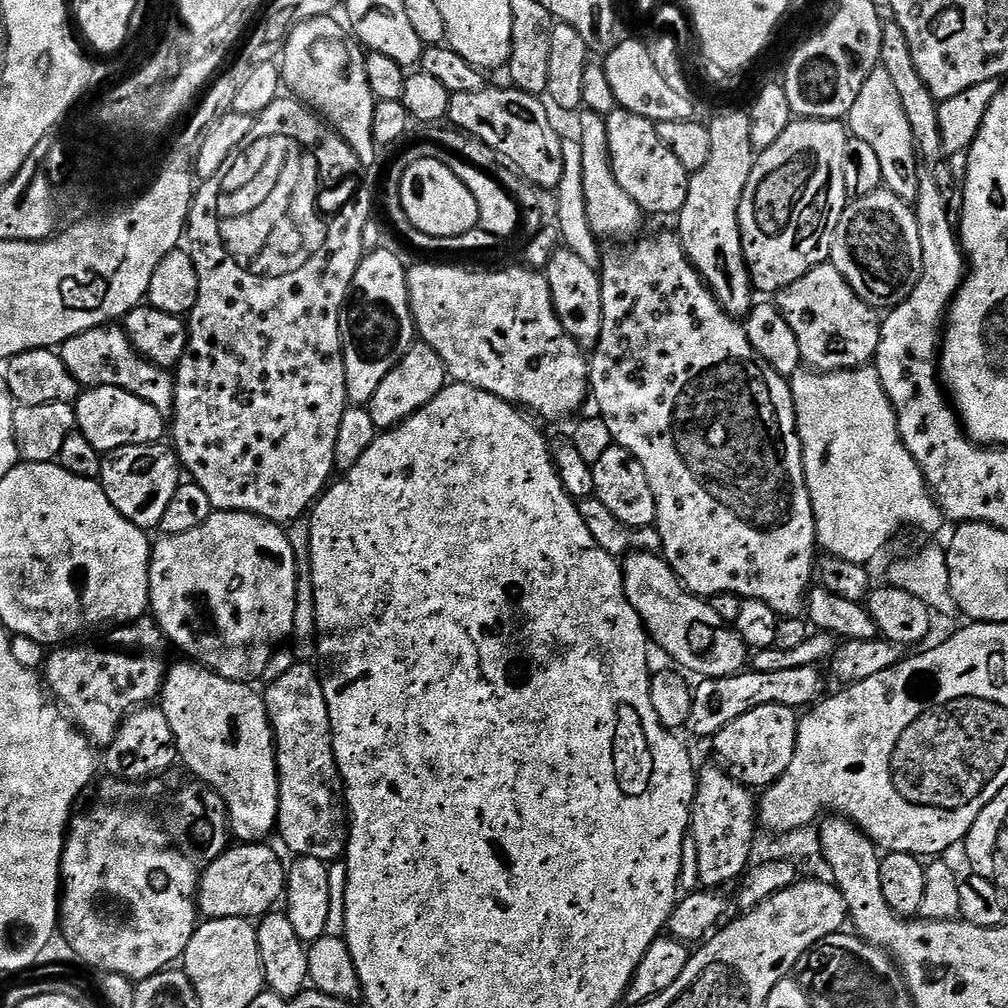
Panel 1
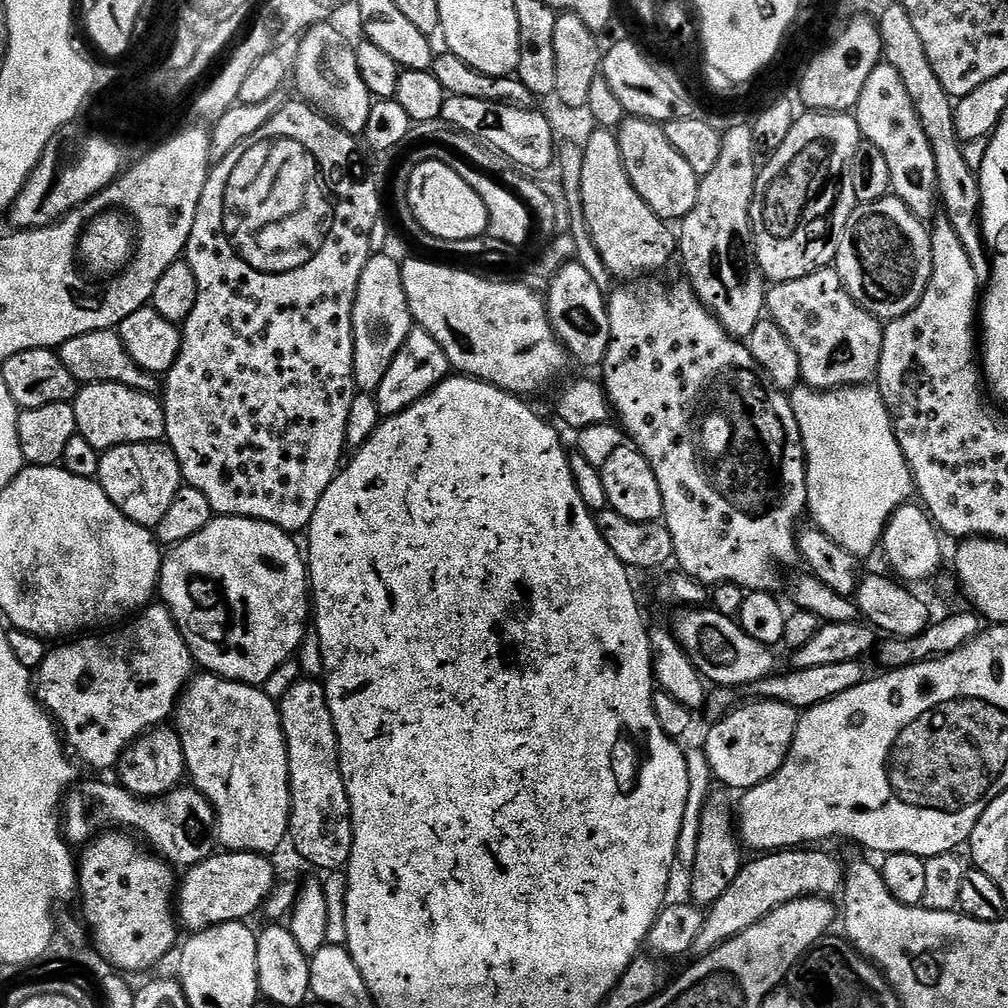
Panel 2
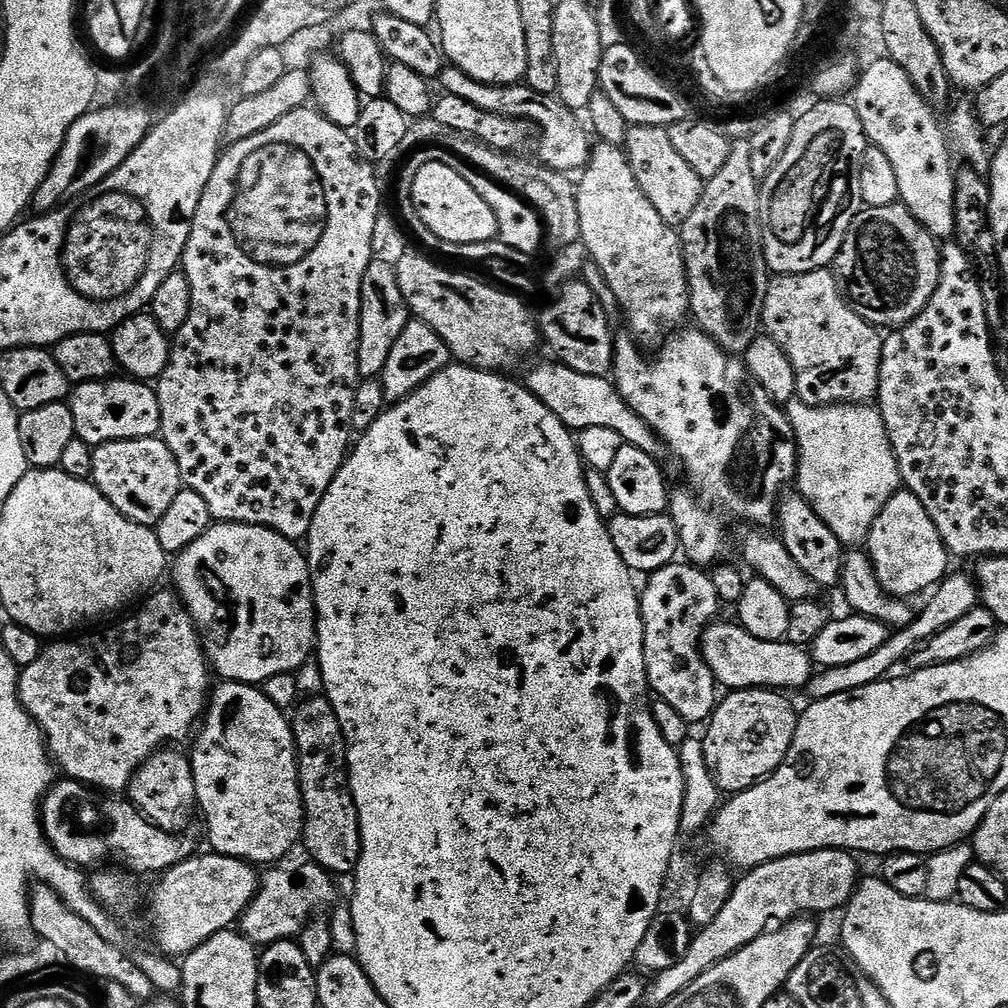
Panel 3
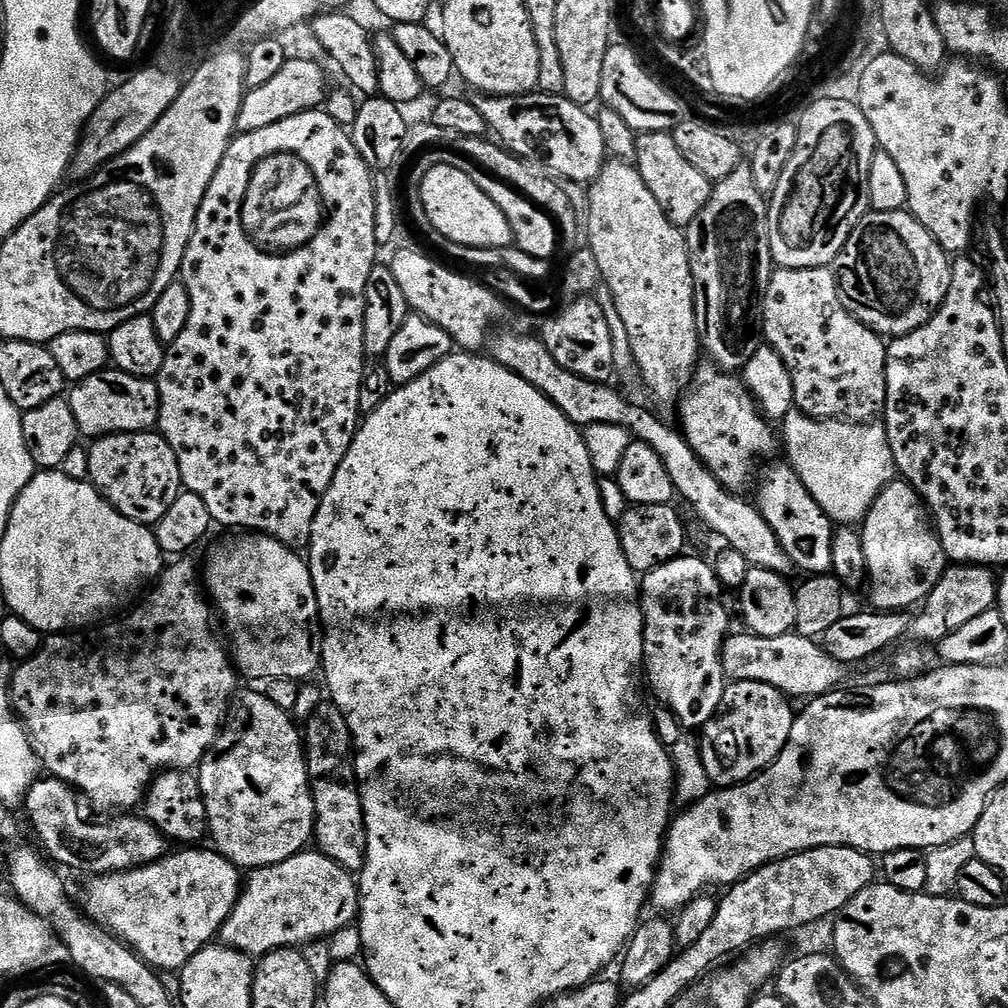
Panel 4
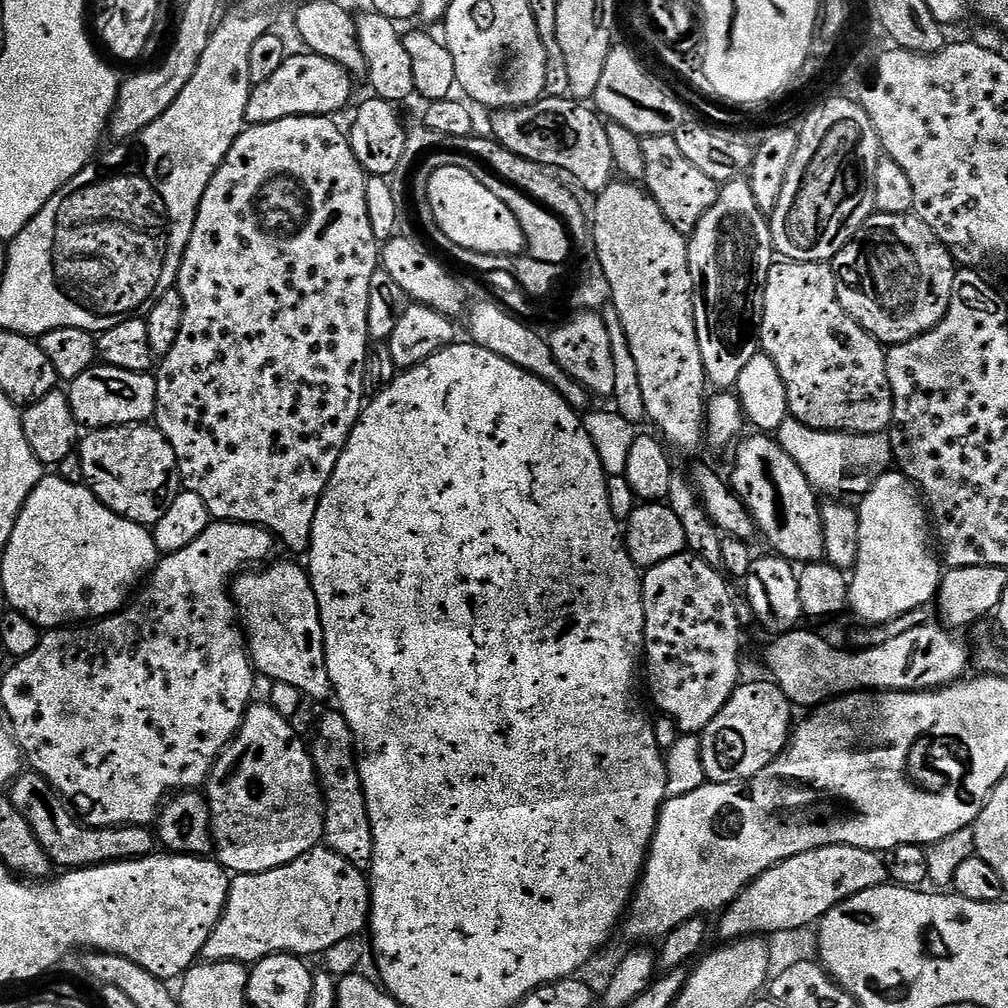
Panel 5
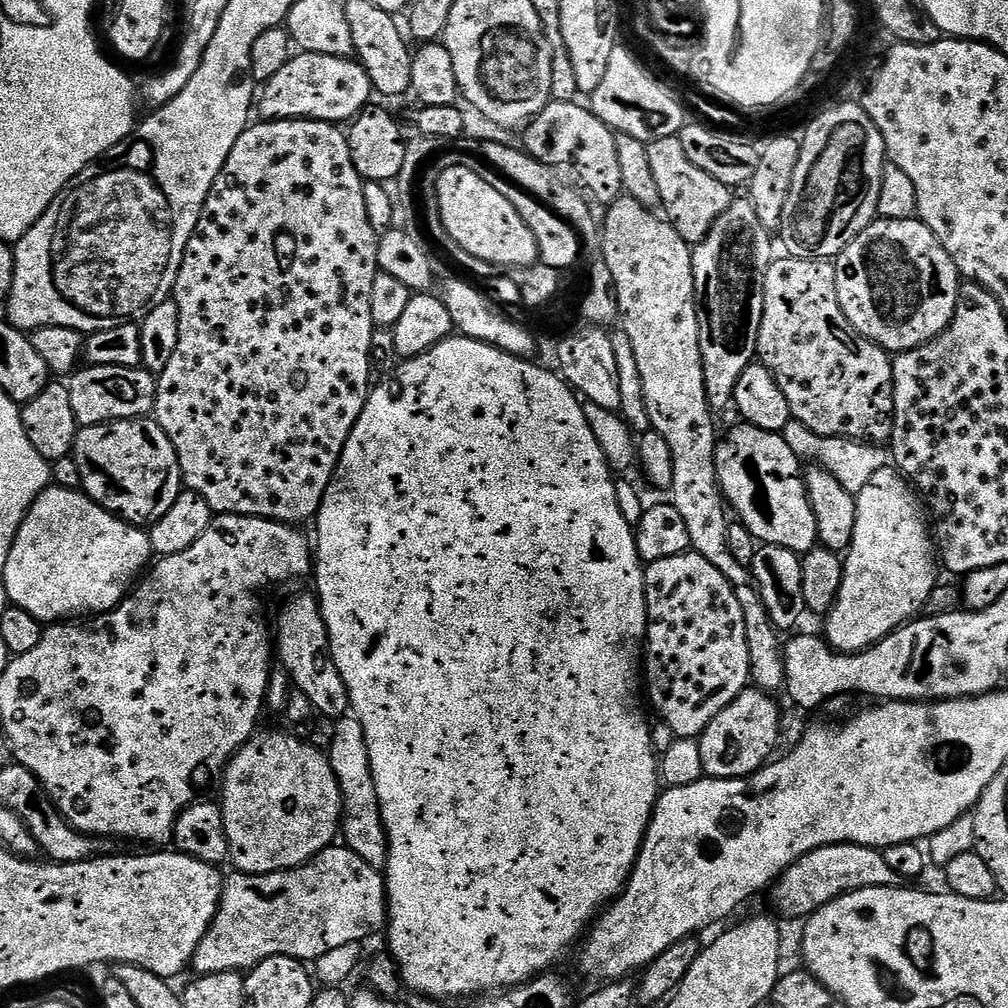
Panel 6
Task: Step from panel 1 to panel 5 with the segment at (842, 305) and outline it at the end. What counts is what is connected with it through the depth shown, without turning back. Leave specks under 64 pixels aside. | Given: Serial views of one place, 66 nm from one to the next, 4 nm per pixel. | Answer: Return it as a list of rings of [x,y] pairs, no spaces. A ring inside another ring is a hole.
[[[781,259],[773,263],[766,278],[764,287],[764,305],[762,306],[762,326],[760,327],[760,346],[774,366],[778,366],[778,374],[782,374],[782,382],[786,382],[786,398],[791,419],[802,422],[811,428],[820,428],[824,432],[857,432],[858,434],[887,433],[892,426],[892,391],[888,385],[886,374],[886,352],[876,337],[870,335],[857,320],[850,318],[846,310],[838,302],[836,289],[836,274],[832,271],[831,263],[798,262],[797,260]]]

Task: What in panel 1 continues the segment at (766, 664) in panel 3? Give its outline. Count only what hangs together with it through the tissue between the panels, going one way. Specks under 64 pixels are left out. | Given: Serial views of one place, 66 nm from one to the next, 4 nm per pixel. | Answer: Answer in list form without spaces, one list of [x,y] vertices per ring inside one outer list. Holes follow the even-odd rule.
[[[629,553],[623,557],[624,593],[634,606],[638,618],[644,624],[651,643],[656,644],[672,660],[681,664],[679,667],[685,673],[693,672],[696,678],[722,679],[745,671],[750,660],[750,649],[744,639],[736,633],[735,627],[724,624],[717,611],[712,610],[707,599],[694,596],[681,584],[663,555],[655,553]]]

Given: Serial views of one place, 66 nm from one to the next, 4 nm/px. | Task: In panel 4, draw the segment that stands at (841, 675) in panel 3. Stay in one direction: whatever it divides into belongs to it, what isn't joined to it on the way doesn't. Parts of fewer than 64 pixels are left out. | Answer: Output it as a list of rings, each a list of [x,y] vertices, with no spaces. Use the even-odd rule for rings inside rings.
[[[949,565],[934,590],[922,602],[920,614],[911,622],[909,637],[920,642],[937,644],[969,620],[995,607],[998,580],[989,567],[981,565]]]

